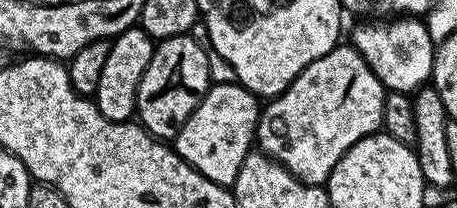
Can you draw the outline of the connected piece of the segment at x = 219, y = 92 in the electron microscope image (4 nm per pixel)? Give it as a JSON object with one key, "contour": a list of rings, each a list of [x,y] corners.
{"contour":[[[236,82],[213,84],[191,118],[187,118],[183,130],[179,130],[176,150],[203,178],[231,186],[239,174],[239,166],[243,166],[243,158],[254,147],[258,119],[259,100],[252,92]]]}

